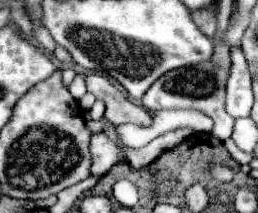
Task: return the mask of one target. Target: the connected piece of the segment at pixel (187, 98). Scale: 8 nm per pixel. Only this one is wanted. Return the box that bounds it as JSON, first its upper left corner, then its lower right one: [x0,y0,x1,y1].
[143,61,233,141]

